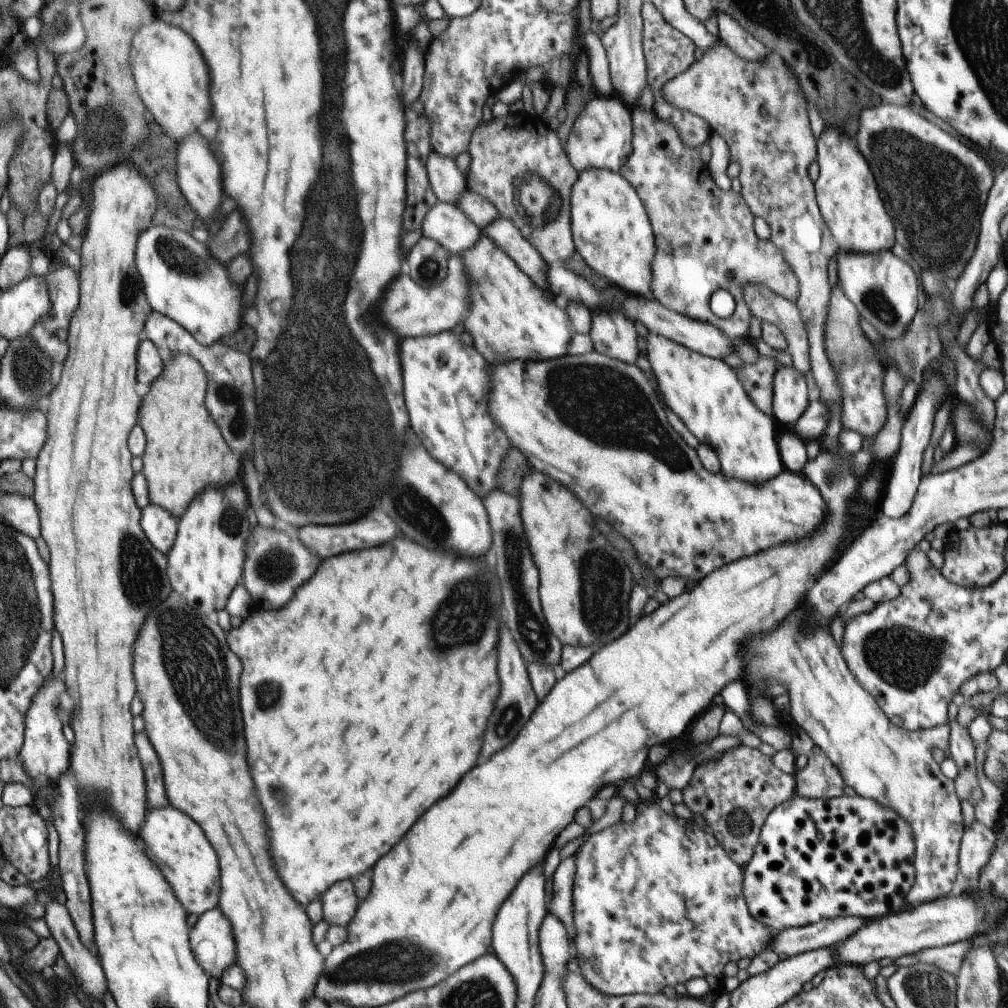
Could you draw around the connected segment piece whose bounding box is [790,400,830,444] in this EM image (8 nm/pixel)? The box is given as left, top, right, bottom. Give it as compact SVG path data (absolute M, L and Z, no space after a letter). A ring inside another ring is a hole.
M811 402L799 420L796 420L790 430L796 432L804 442L811 444L814 440L819 440L826 430L826 424L830 420L830 412L822 402Z

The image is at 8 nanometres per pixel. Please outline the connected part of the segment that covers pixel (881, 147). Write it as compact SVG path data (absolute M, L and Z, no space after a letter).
M880 104L874 108L864 108L860 118L860 130L856 134L856 144L868 160L876 186L880 188L880 200L884 200L888 216L892 216L892 222L896 226L895 242L903 246L908 244L912 252L910 255L921 270L928 270L953 286L976 250L982 214L996 174L984 158L938 128L936 124L911 111L910 106Z

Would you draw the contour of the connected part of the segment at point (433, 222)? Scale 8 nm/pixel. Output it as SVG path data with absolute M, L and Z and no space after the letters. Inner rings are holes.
M436 202L422 224L424 236L442 244L450 255L462 255L480 240L480 228L456 205Z

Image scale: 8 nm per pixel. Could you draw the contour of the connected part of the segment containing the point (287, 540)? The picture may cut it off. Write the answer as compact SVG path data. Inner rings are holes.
M260 524L250 528L244 554L246 554L246 558L244 558L239 583L244 584L244 588L248 590L253 605L264 608L264 610L282 608L284 604L288 604L290 598L294 598L300 584L306 582L322 562L322 558L318 558L314 552L310 552L310 548L306 548L298 540L298 536L290 536L274 526L266 528Z

